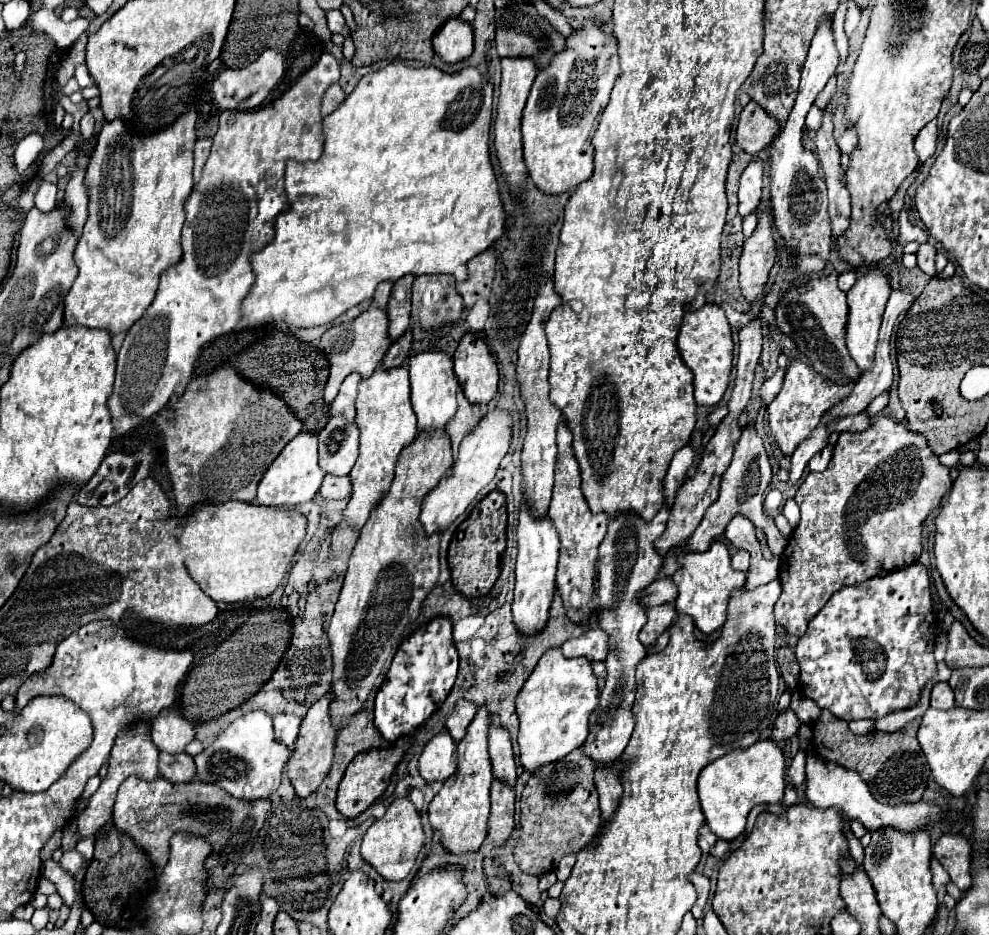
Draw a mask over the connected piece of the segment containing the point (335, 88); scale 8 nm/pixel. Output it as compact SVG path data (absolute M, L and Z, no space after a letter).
M335 83L335 85L331 85L329 87L329 91L325 93L325 97L323 97L323 105L321 105L321 113L323 115L329 115L329 113L333 113L341 103L343 103L343 99L345 99L347 95L343 93L343 89Z

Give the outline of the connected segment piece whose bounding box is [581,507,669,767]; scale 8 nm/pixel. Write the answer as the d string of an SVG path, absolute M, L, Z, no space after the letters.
M661 507L661 511L653 517L653 521L643 521L635 513L621 513L609 521L609 529L605 541L599 547L599 629L609 635L609 653L605 659L607 665L607 683L599 695L599 705L589 717L589 735L583 743L583 753L597 767L607 767L615 759L621 757L623 749L629 743L629 737L635 727L633 703L635 703L635 671L637 665L645 659L647 649L639 641L639 631L647 623L645 607L639 603L641 593L649 587L657 573L661 571L663 557L653 549L655 539L659 539L665 531L665 523L669 517L669 509Z

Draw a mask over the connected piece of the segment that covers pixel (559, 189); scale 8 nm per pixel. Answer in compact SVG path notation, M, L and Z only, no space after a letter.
M585 19L579 29L575 29L565 39L565 49L547 63L547 67L539 69L537 79L531 87L525 111L523 111L523 147L525 147L525 165L529 169L529 177L543 193L563 193L575 189L579 183L587 181L593 175L593 145L591 137L597 129L599 117L609 103L611 89L619 77L619 55L617 55L617 39L613 33L605 31L605 23L601 19Z

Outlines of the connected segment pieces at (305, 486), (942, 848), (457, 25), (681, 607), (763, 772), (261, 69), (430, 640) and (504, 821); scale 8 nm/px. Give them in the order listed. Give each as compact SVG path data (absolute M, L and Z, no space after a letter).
M307 431L299 433L293 441L289 441L285 451L271 463L271 467L263 475L257 489L257 501L261 505L271 505L271 507L281 507L281 505L293 507L311 501L317 495L325 477L325 473L317 463L317 445L319 445L317 435Z
M961 833L941 835L933 847L933 855L961 891L971 887L971 843L967 837Z
M459 17L449 19L435 35L433 47L435 47L435 53L447 63L457 63L459 59L469 57L473 51L471 23Z
M715 541L705 553L687 553L679 557L679 569L673 575L673 583L679 587L679 599L675 599L675 607L679 615L689 615L695 625L711 635L717 631L727 619L727 603L733 591L741 589L745 583L745 573L737 573L731 567L731 555L721 541Z
M757 741L743 751L731 751L711 761L699 775L699 799L711 831L733 841L745 831L749 811L759 803L779 803L785 791L785 759L773 741Z
M265 49L257 61L253 61L249 67L243 69L225 69L215 77L211 83L211 91L215 95L215 101L221 109L253 109L265 101L265 97L271 93L271 89L279 83L279 79L285 73L283 55L277 49Z
M435 617L399 645L387 679L375 697L375 727L387 743L395 743L403 735L413 735L437 711L437 703L447 699L459 669L459 655L451 631L453 623L449 617Z
M493 777L491 783L491 815L489 815L489 837L495 845L505 843L511 831L515 829L513 823L513 805L515 805L515 791L501 779Z

